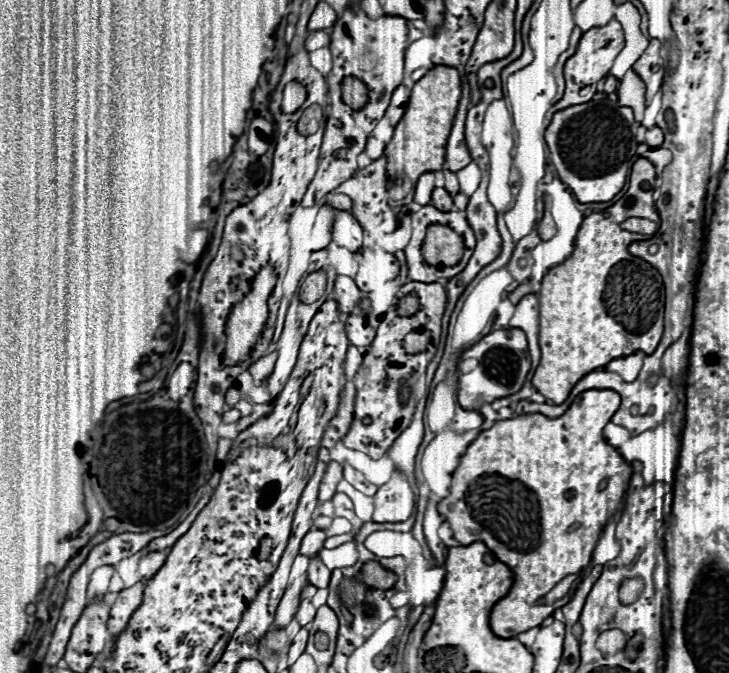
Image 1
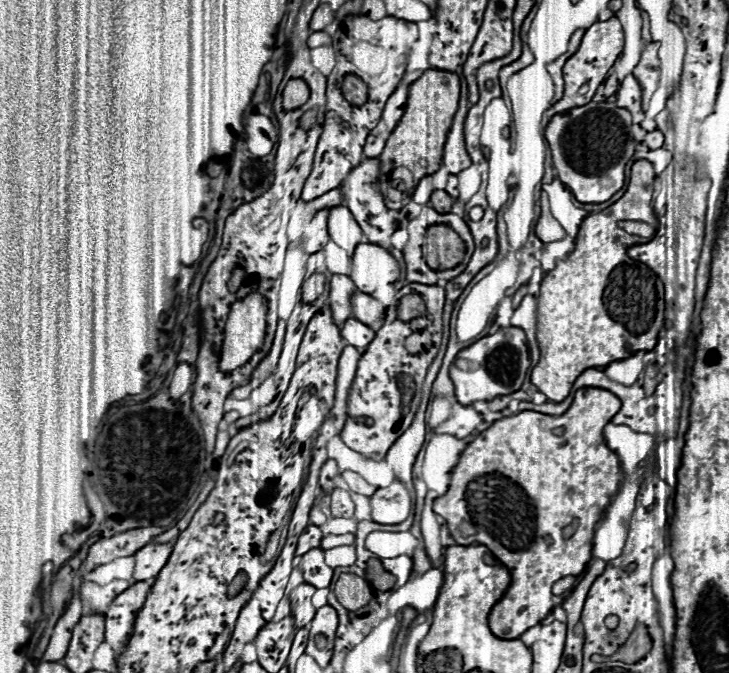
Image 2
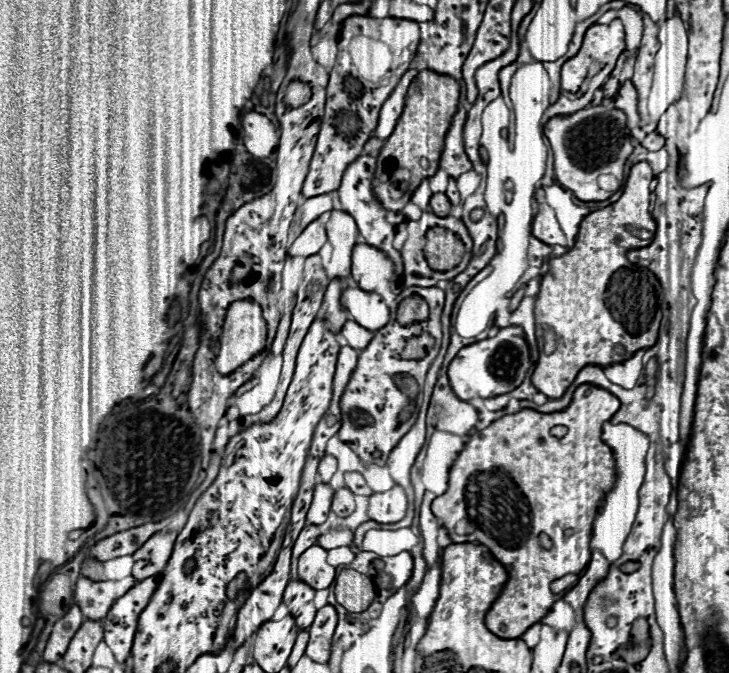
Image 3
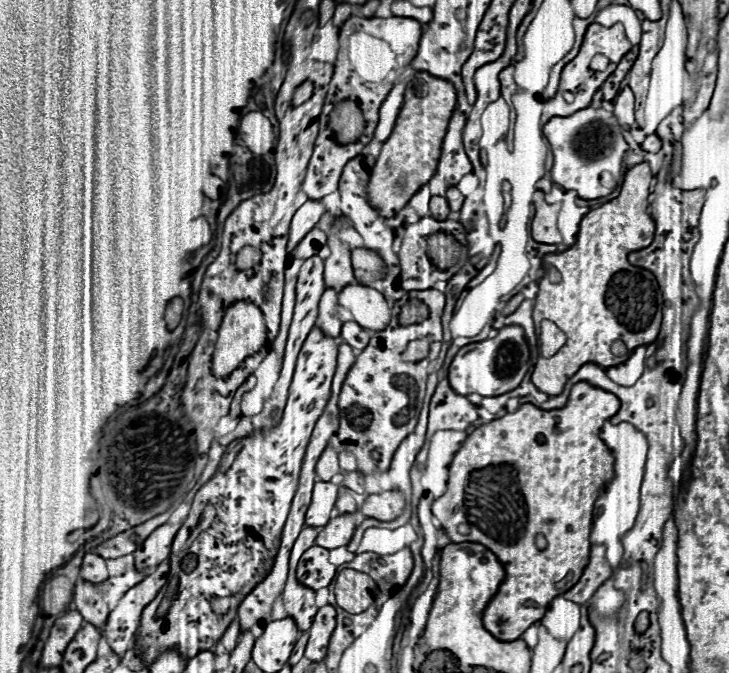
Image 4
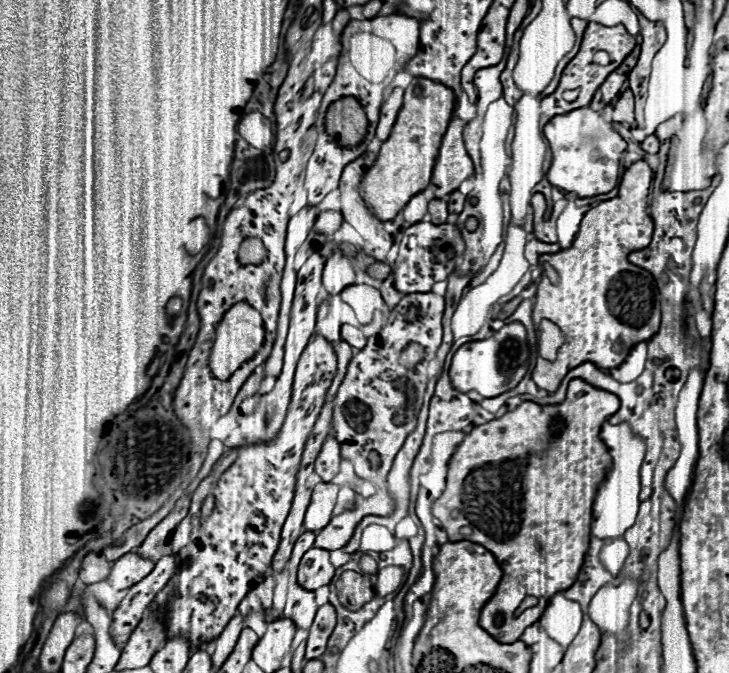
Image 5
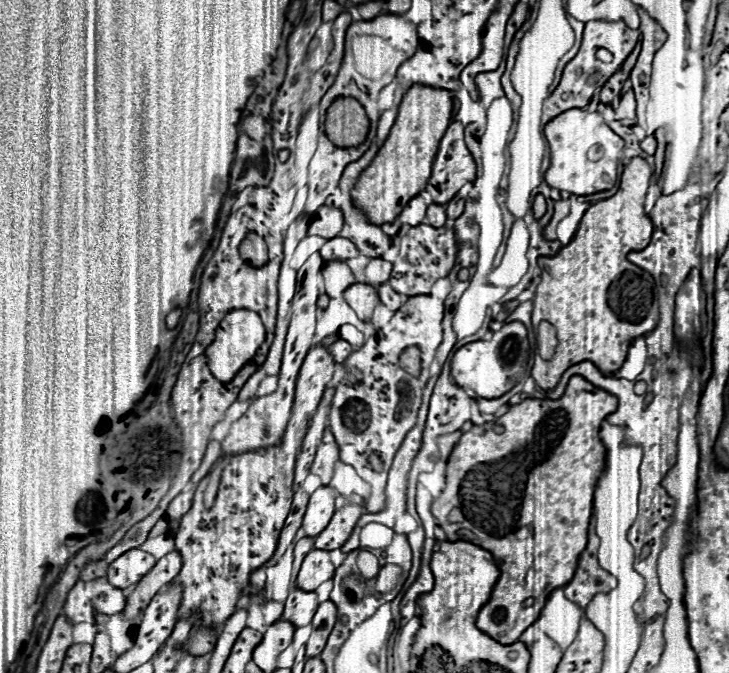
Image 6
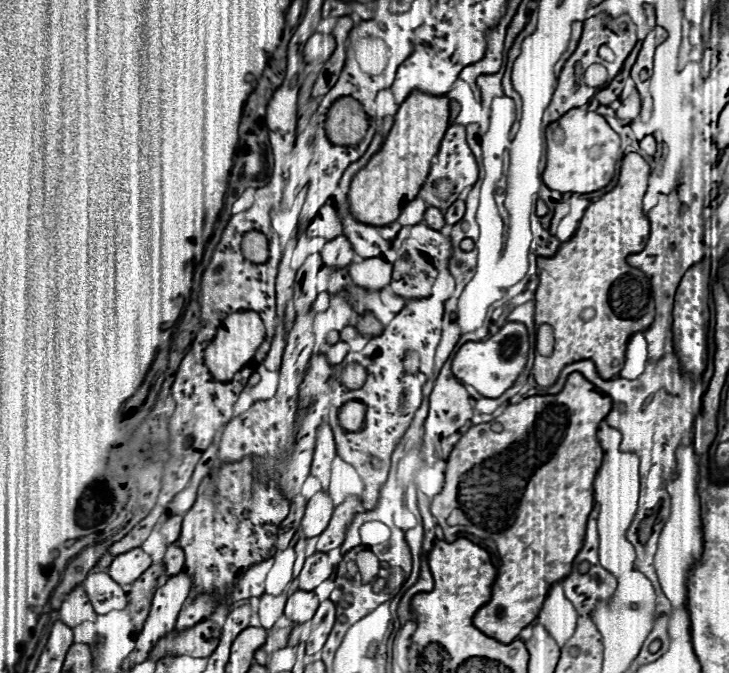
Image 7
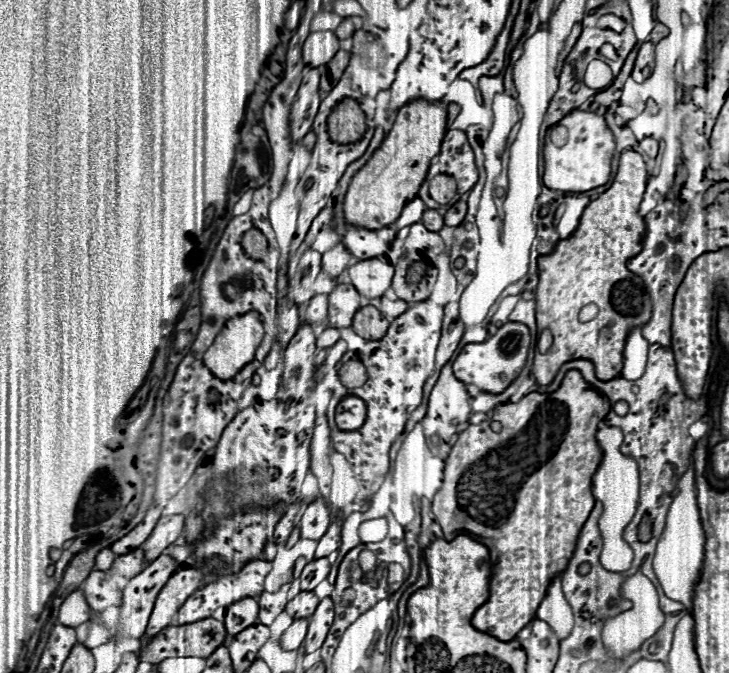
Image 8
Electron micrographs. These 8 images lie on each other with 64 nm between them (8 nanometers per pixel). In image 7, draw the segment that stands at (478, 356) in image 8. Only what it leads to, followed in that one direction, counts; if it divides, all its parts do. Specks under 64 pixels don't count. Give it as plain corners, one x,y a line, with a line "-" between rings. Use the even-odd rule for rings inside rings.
508,322
498,330
498,334
490,336
488,340
466,342
452,360
452,372
462,384
474,386
480,392
480,396
498,398
516,382
516,378
526,366
526,356
528,356
526,326
520,322
-
458,364
460,364
460,372
458,372

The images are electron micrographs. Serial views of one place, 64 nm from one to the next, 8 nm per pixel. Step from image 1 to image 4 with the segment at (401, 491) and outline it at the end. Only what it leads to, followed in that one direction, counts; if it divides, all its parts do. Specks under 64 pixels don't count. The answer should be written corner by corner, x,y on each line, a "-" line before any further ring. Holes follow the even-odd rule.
392,490
392,492
380,492
380,494
372,494
364,500
360,512
368,518
376,518
376,520
394,520
396,516
400,516
404,508
404,498
400,492

